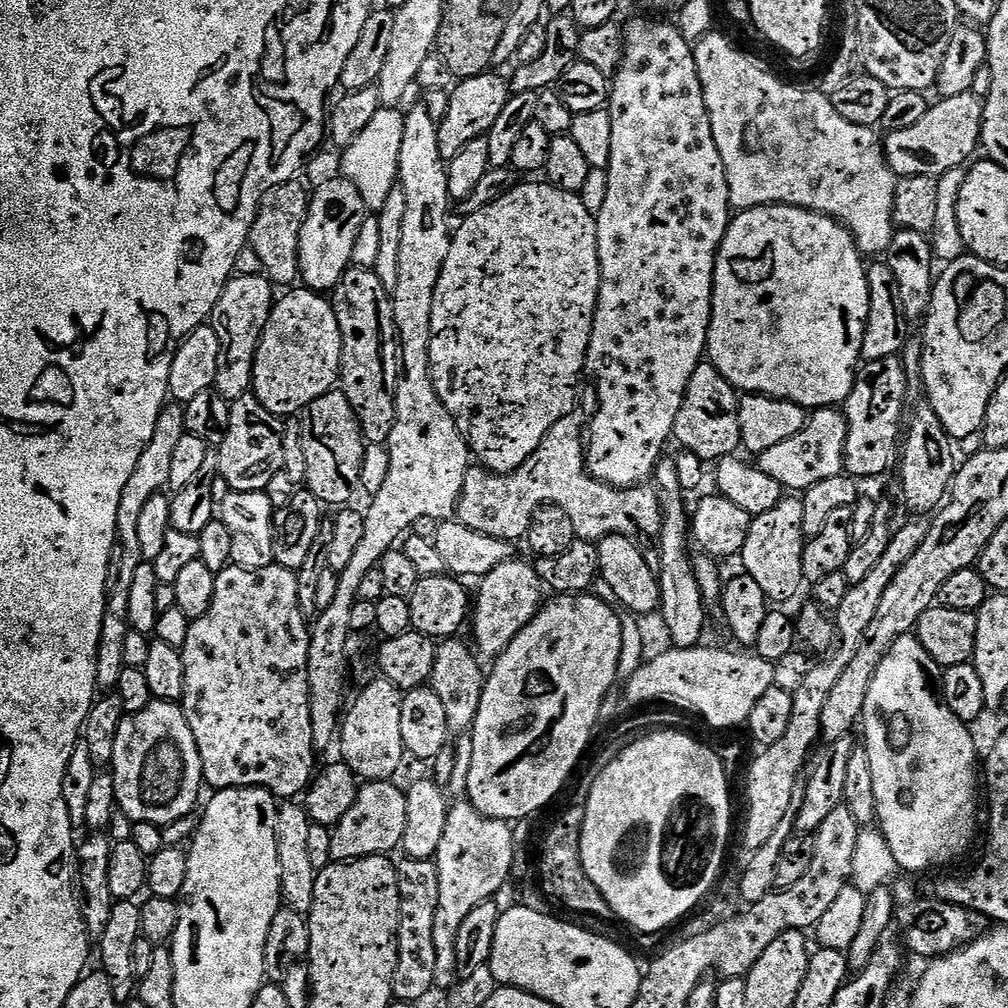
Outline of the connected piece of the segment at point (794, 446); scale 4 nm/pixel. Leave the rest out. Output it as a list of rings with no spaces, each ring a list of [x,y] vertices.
[[[839,407],[813,411],[806,426],[798,430],[794,438],[786,438],[786,442],[778,442],[778,446],[770,446],[770,450],[759,453],[758,467],[777,479],[784,490],[803,493],[816,483],[826,482],[826,478],[834,478],[844,472],[847,429],[848,423]]]

